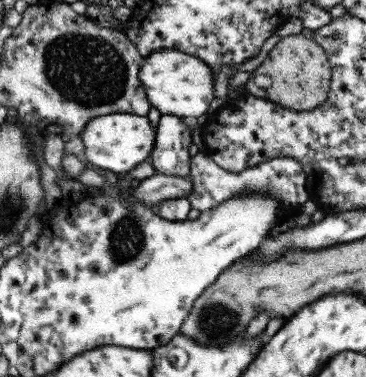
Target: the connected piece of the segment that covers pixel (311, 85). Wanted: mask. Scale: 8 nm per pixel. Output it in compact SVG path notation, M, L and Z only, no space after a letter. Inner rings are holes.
M302 32L300 34L287 35L280 37L277 43L273 45L271 51L267 53L263 62L257 66L252 76L248 79L244 85L246 93L251 94L258 98L263 98L275 103L281 109L289 111L311 111L315 107L319 107L321 103L327 99L327 94L330 85L330 66L328 65L327 57L319 47L315 40L309 35L309 33ZM265 75L271 80L271 85L267 89L261 89L257 87L253 82L252 76Z

